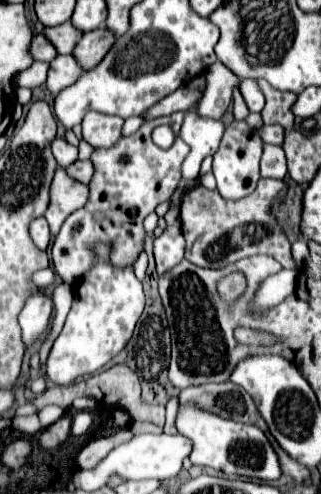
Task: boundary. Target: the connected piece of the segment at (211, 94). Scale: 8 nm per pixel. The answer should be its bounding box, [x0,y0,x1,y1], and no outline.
[197,62,241,118]

